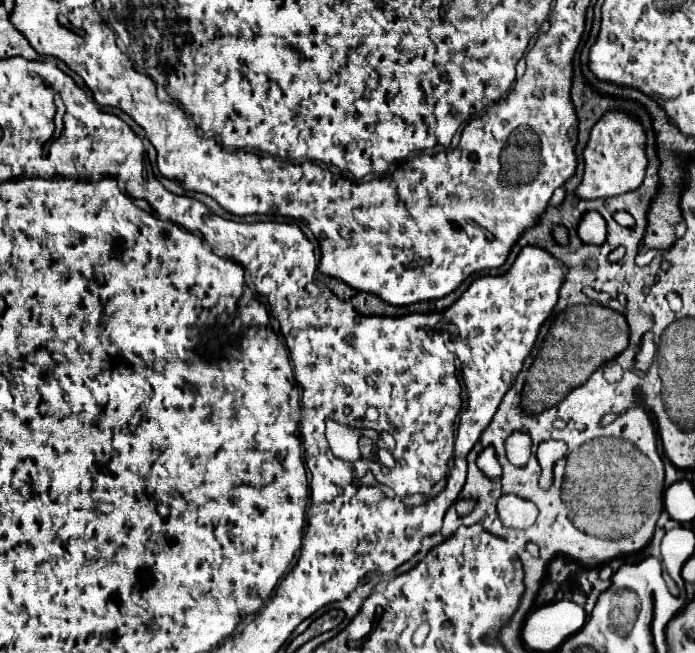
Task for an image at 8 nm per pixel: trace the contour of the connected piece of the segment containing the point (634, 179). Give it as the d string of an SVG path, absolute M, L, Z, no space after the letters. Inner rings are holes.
M619 109L607 111L591 129L589 143L583 151L585 175L577 189L577 197L597 199L597 197L615 197L635 191L643 183L649 165L645 155L645 145L647 145L647 135L637 117L631 117L629 113Z

